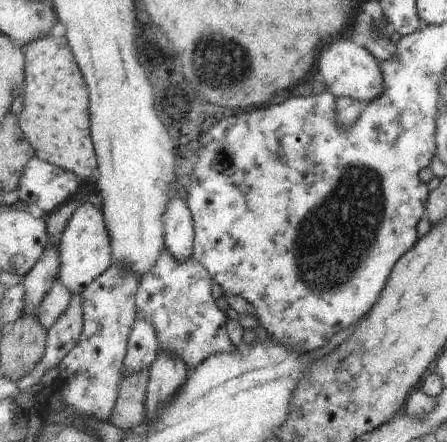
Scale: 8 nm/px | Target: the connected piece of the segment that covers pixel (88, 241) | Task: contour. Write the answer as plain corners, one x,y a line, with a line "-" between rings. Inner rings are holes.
83,203
74,211
60,238
59,281
62,281
70,294
84,292
84,289
112,266
112,247
106,229
104,215
92,203

